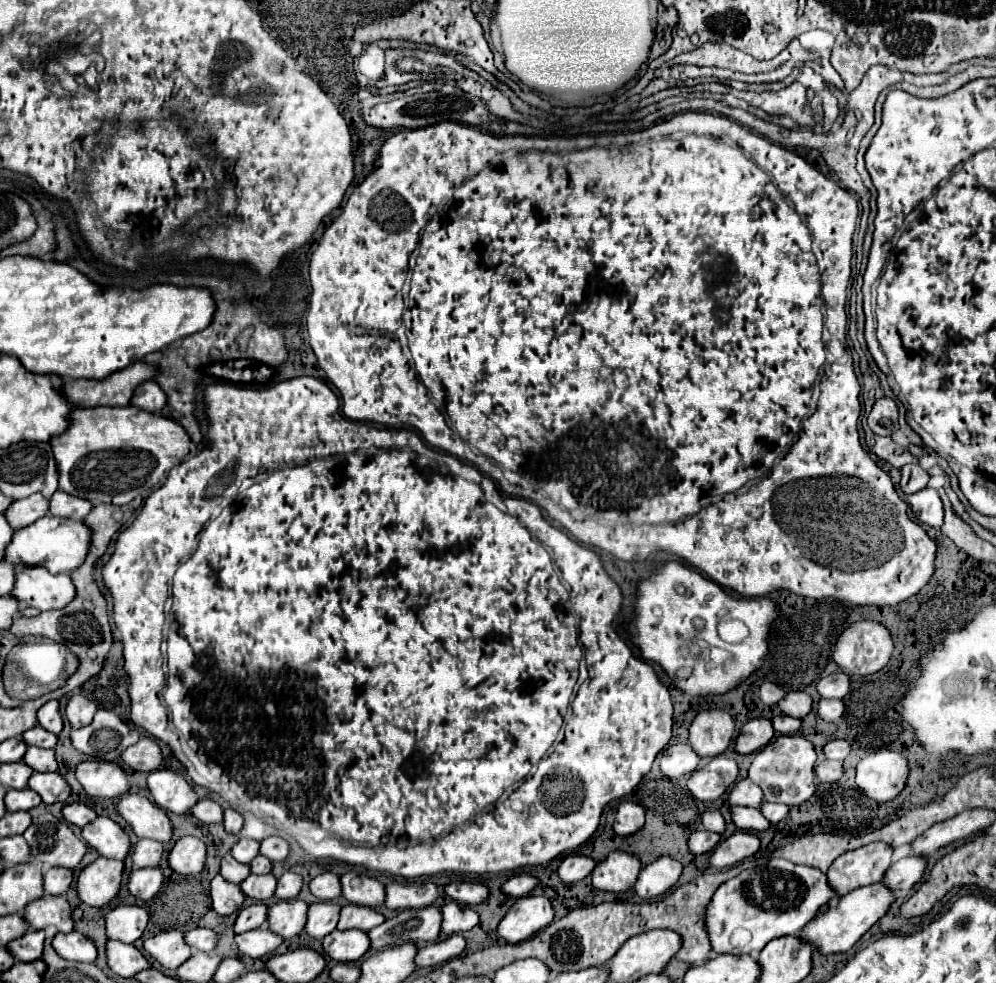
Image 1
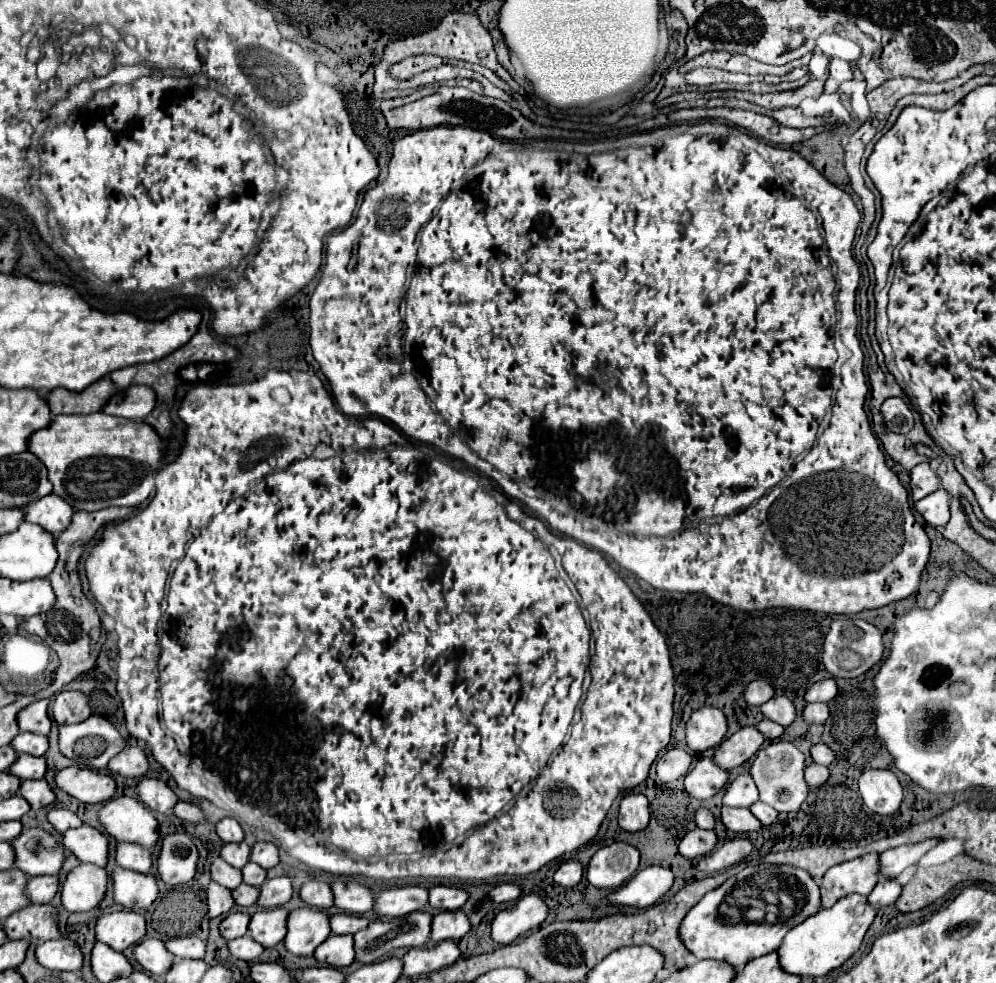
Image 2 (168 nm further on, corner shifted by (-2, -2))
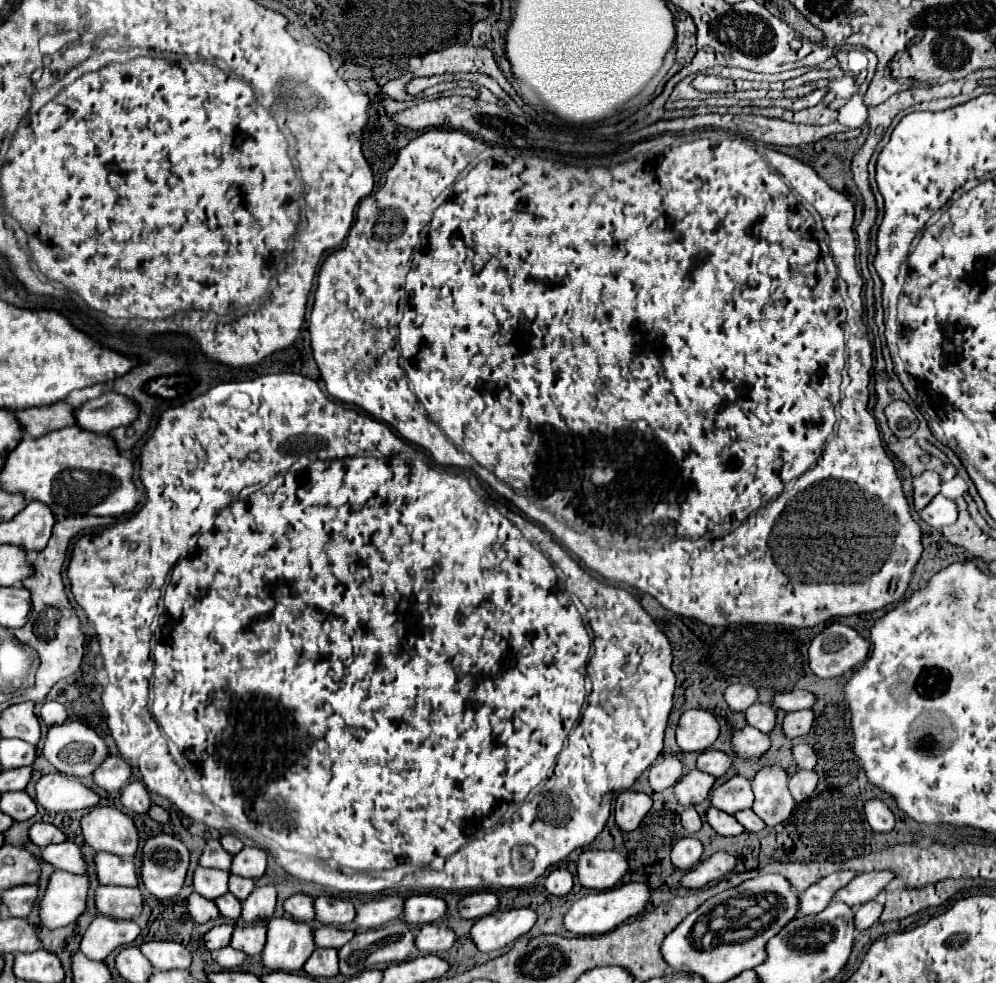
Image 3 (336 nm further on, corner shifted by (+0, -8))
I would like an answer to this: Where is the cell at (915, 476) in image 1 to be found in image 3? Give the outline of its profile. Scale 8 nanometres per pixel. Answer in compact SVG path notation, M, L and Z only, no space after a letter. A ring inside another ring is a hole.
M923 472L913 480L913 504L915 510L921 512L929 500L933 500L941 490L941 480L937 472Z

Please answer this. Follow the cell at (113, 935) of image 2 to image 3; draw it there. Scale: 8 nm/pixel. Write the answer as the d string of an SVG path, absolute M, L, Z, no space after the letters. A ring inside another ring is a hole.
M97 916L81 938L79 950L89 960L105 960L115 948L129 946L139 936L139 926L133 920L115 920Z

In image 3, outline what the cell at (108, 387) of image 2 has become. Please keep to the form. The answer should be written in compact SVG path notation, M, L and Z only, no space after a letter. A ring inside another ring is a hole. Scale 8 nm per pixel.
M55 402L53 406L41 406L33 410L17 410L15 412L23 432L31 438L39 438L41 434L49 434L53 430L61 430L65 426L73 426L73 408Z

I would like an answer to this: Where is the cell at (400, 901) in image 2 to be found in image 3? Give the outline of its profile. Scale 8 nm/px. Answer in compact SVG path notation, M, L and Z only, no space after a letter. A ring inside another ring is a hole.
M385 896L381 900L361 904L355 914L355 924L363 930L383 926L403 914L403 902L405 898L401 896Z

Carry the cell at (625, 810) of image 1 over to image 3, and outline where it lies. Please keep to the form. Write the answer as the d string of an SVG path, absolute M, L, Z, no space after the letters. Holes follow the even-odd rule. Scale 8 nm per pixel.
M625 790L619 794L615 804L615 820L623 832L631 832L639 826L645 814L651 810L651 798L643 792Z

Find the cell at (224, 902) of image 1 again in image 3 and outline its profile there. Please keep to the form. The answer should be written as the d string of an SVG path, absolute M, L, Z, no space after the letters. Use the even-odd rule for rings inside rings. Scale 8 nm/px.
M195 892L187 898L187 914L197 924L203 924L203 922L219 918L217 906L211 900L207 900L207 898L203 898L203 896L195 894Z

